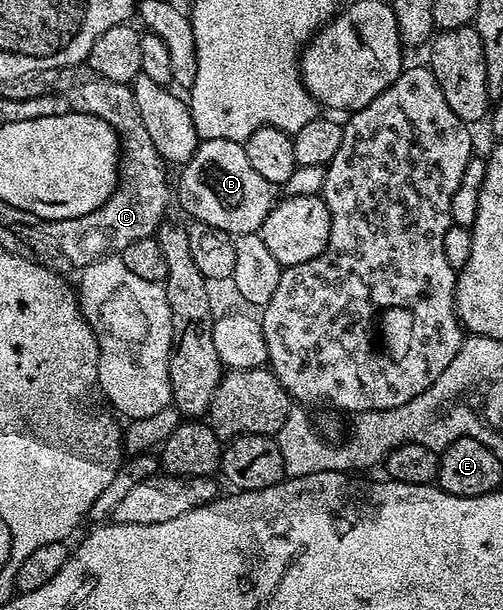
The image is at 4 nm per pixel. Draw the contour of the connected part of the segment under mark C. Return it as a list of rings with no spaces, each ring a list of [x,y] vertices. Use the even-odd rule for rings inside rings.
[[[128,104],[126,148],[128,160],[136,160],[136,172],[128,172],[128,184],[124,184],[124,188],[116,187],[110,199],[90,215],[47,225],[52,235],[56,236],[60,232],[60,241],[54,246],[55,251],[67,256],[74,268],[83,268],[107,256],[119,255],[134,242],[151,239],[165,219],[164,212],[170,202],[168,163],[158,154],[150,134],[136,128],[136,116],[141,116],[136,111],[138,108]]]

